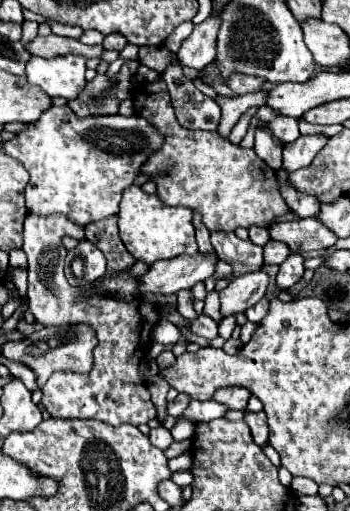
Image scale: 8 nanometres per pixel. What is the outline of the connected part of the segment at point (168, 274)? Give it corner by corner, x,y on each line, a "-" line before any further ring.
209,254
157,260
143,276
139,276
139,296
149,292
175,294
183,288
193,288
195,282
201,282
213,274
215,262
217,258

